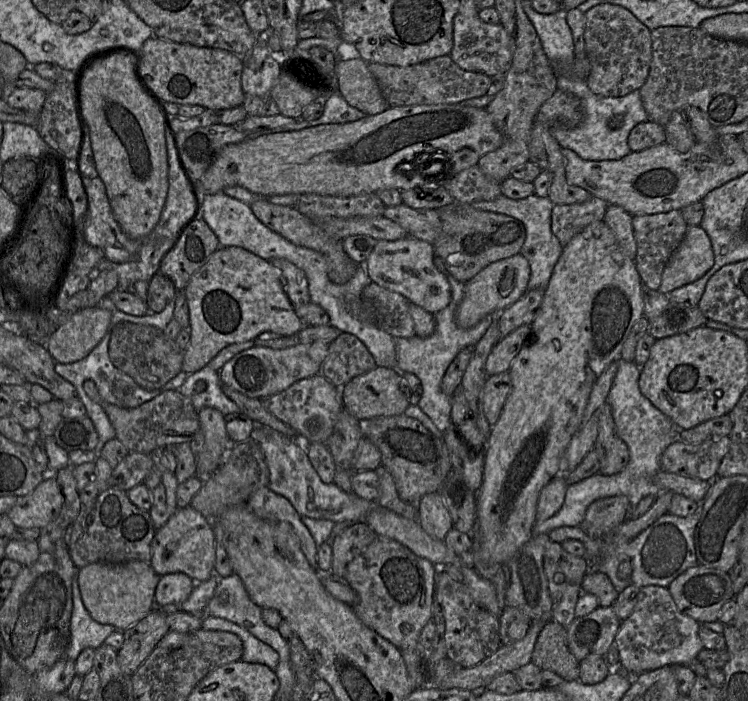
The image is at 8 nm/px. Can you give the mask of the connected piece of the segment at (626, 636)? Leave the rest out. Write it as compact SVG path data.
M658 585L641 587L638 601L632 613L621 622L614 644L619 651L619 666L632 675L676 665L689 666L696 676L706 676L707 673L707 669L697 659L698 653L704 649L699 637L699 622L679 611L667 587Z

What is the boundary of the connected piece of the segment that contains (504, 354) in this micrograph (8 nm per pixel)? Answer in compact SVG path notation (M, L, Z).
M525 324L502 337L486 360L485 370L488 376L507 371L514 358L530 338L530 334L530 324Z

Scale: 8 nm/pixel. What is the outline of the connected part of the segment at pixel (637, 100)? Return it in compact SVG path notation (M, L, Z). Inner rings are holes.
M562 76L557 77L557 89L578 97L585 110L584 119L577 127L550 130L563 149L570 149L588 161L618 160L631 152L628 145L630 131L637 124L649 120L639 90L623 97L603 97L594 94L587 81L573 81Z

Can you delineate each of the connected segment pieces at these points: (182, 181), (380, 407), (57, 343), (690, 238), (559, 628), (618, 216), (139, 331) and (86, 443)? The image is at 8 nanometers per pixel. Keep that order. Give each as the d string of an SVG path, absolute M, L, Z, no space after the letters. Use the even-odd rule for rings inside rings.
M166 127L169 189L165 206L156 225L160 237L179 238L182 230L198 215L200 205L194 185L181 164L175 133Z
M376 366L340 388L342 407L360 422L375 417L403 414L410 406L410 402L401 390L401 381L401 373L397 369Z
M96 307L74 313L46 340L46 348L56 363L74 363L87 357L106 334L112 312Z
M701 225L688 226L683 240L664 268L658 290L669 293L698 280L712 268L714 260L711 240L706 231Z
M550 620L540 632L531 661L541 670L550 670L564 679L577 681L579 662L567 646L566 627Z
M608 205L604 222L614 232L626 254L634 260L637 246L632 226L632 216L621 206Z
M129 321L114 326L108 346L108 355L113 365L147 390L159 389L177 376L182 371L184 353L185 350L175 340L167 338L163 330Z
M86 415L79 418L62 418L53 436L56 443L67 452L94 450L98 444L98 433Z

